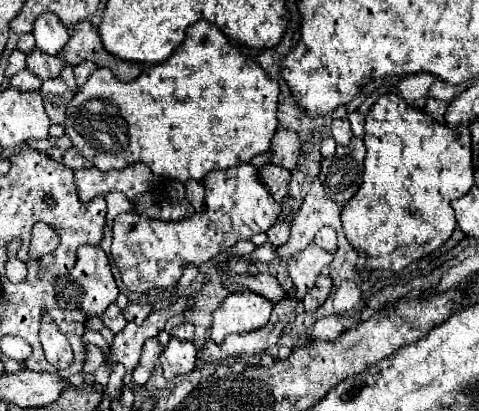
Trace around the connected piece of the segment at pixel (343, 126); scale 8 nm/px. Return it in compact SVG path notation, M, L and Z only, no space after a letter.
M336 118L336 120L332 122L332 136L334 136L336 144L342 144L342 146L346 146L346 144L350 142L350 138L352 138L350 122L348 122L346 118L344 118L344 120Z

